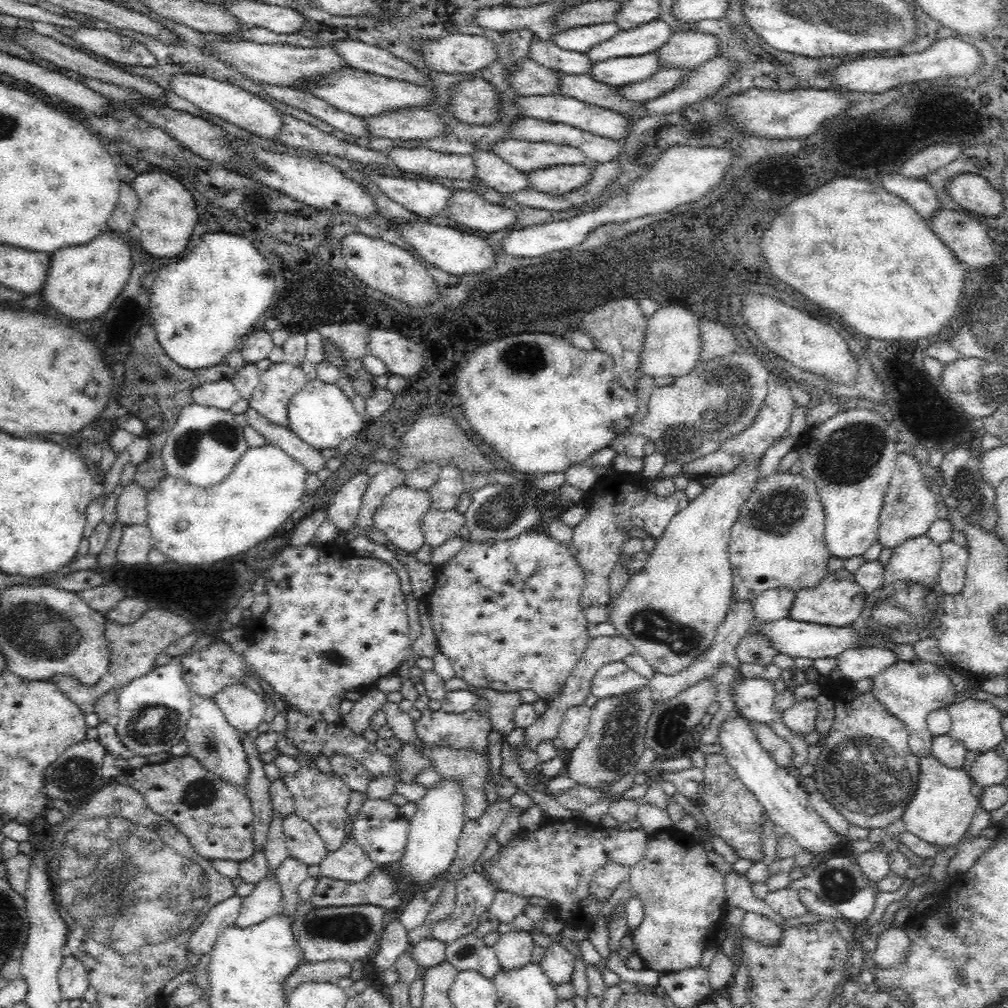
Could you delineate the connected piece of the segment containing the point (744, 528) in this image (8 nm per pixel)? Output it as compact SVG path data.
M778 470L759 480L753 493L740 506L736 523L731 529L727 554L733 571L732 604L751 602L762 592L777 588L788 589L795 594L800 589L818 588L826 577L834 574L829 569L832 555L824 542L824 533L824 507L811 480L789 470Z

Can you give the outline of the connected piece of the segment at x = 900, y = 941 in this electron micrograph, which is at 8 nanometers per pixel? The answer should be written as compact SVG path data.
M890 927L878 938L873 960L877 966L890 968L904 960L908 954L908 937L902 929Z

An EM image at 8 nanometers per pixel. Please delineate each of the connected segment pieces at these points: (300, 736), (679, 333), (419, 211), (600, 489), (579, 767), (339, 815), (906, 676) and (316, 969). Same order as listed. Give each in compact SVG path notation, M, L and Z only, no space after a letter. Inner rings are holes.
M289 709L286 719L286 736L288 740L290 740L300 752L310 754L312 758L318 756L320 752L330 759L336 756L352 757L362 765L363 770L368 770L371 776L386 774L386 772L392 770L392 759L390 759L389 756L380 753L374 744L364 738L364 735L356 734L343 723L336 725L324 723L324 721L316 720L312 716L302 715L300 711L294 711L294 709Z
M664 306L654 316L646 318L638 370L653 378L686 376L701 360L698 318L682 306Z
M376 172L363 174L367 182L377 186L402 207L418 217L436 218L448 206L450 189L436 181L414 180L407 177L386 176Z
M613 470L612 474L600 477L597 484L584 492L583 499L580 504L586 508L584 519L574 527L574 536L569 549L573 557L579 562L580 568L584 574L584 591L581 593L579 604L581 608L589 608L596 604L606 605L609 602L609 578L612 570L616 568L624 543L630 538L627 534L631 529L644 530L648 534L648 540L658 540L663 536L664 530L672 521L672 517L676 516L677 512L687 506L690 502L686 496L685 490L677 489L672 494L667 496L658 496L654 492L650 492L642 476L639 473L626 473Z
M646 684L640 690L597 699L590 708L588 730L578 746L572 749L572 758L568 762L568 774L572 780L581 786L598 789L600 782L617 782L636 766L647 748L647 722L656 706L651 692L652 689Z
M304 760L298 761L301 768L295 775L281 773L280 776L295 800L296 815L308 820L317 830L317 834L324 841L328 852L338 850L345 841L344 819L348 812L350 789L338 775L323 774L318 768L310 769Z
M897 661L890 667L884 668L880 675L871 679L870 692L876 696L884 709L892 716L898 717L908 731L909 747L918 757L930 755L930 744L933 734L927 727L927 716L933 710L947 709L960 695L956 685L944 674L938 665L923 661Z
M326 961L317 963L304 962L300 964L295 971L288 974L287 980L284 980L284 996L290 994L298 984L302 982L330 982L337 983L343 976L346 976L352 968L344 961Z

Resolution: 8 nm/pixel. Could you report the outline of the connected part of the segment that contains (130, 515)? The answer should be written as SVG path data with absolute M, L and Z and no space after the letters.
M134 482L124 487L116 507L116 517L124 527L146 523L146 494L147 490Z

